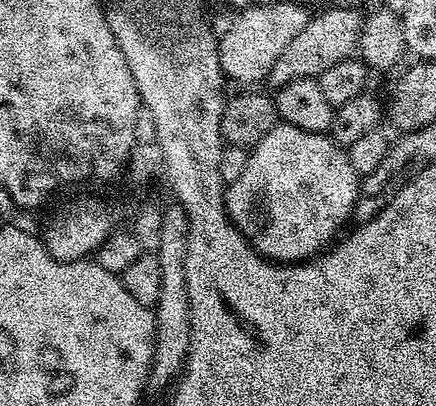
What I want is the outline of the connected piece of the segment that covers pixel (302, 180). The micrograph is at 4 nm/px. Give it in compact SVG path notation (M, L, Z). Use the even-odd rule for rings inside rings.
M278 123L272 128L270 135L266 135L266 139L262 139L257 145L251 146L248 158L246 159L246 168L242 171L242 175L238 175L238 179L227 182L224 206L228 208L228 217L232 220L233 225L236 226L236 230L255 247L256 252L259 253L260 256L267 257L269 261L277 263L299 263L317 256L317 254L337 236L335 233L347 223L348 217L350 221L350 218L356 211L356 200L360 194L361 180L360 174L354 171L354 167L350 163L347 152L345 152L341 146L337 145L336 142L332 140L331 136L323 133L302 131L293 125Z

